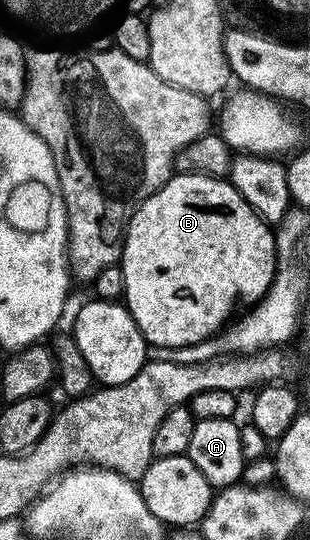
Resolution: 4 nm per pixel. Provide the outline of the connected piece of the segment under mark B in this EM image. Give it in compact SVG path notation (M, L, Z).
M197 172L174 174L155 194L151 194L137 209L129 220L129 227L125 229L125 248L121 252L119 267L125 283L123 303L135 318L146 341L155 347L185 348L206 340L214 335L232 317L236 304L254 305L268 290L276 275L276 242L274 229L266 224L253 207L239 195L236 188L228 179L215 176L201 176Z

